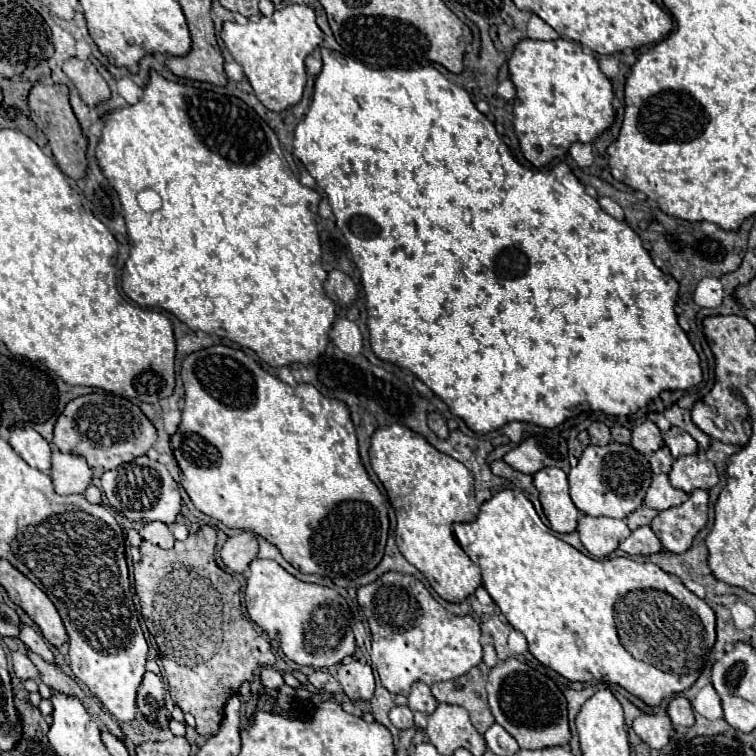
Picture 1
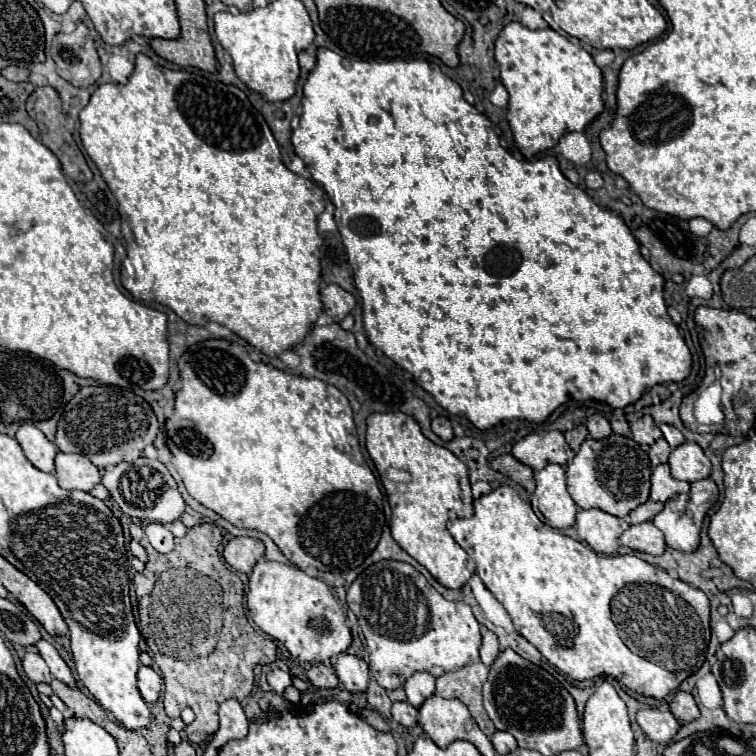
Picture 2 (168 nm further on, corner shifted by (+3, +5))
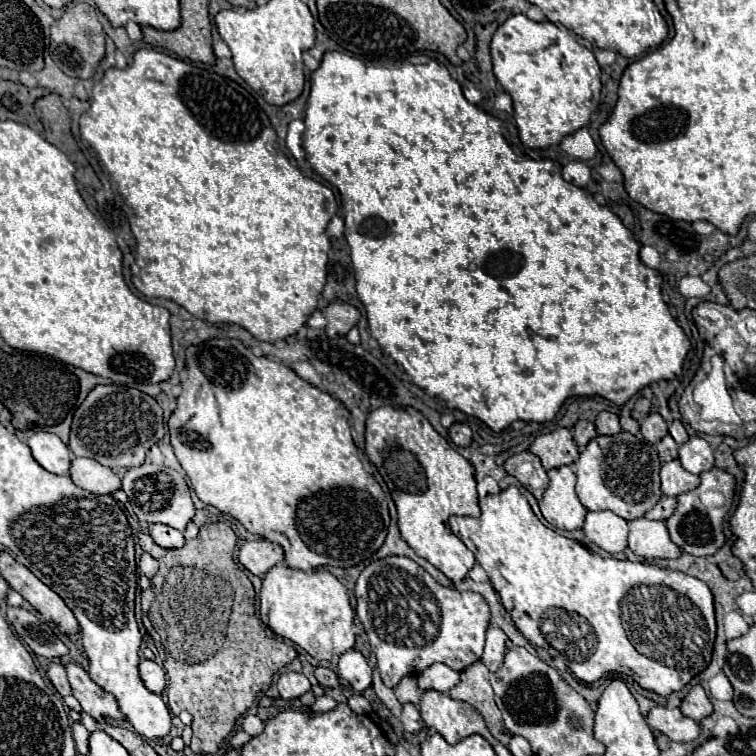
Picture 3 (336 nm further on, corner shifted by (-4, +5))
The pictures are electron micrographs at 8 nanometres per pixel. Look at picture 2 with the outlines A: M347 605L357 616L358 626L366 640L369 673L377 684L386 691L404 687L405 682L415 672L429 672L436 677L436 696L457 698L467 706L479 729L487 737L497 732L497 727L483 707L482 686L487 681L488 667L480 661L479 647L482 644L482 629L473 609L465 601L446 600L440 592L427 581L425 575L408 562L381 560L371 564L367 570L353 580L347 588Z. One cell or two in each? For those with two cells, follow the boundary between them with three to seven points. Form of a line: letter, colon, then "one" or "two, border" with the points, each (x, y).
A: two, border (480, 661), (466, 663), (457, 669), (447, 671), (443, 675), (436, 677)

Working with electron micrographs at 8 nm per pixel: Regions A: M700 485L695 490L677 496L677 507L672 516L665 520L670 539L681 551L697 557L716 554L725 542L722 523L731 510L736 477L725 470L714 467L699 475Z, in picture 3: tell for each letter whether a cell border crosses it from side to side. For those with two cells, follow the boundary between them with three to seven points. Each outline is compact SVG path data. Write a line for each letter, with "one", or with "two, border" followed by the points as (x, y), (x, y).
A: one

